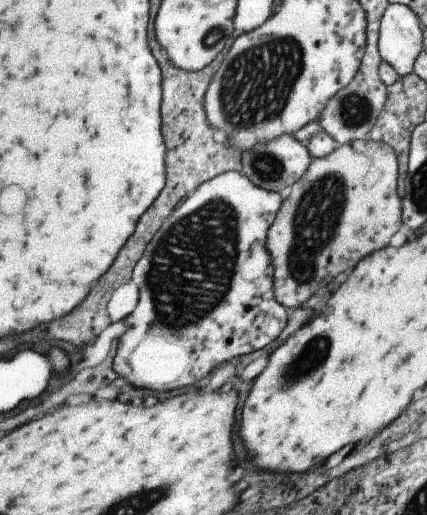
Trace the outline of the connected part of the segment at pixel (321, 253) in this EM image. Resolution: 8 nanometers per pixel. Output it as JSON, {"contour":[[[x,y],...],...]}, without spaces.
{"contour":[[[369,138],[338,144],[328,155],[311,158],[306,171],[290,186],[289,195],[282,199],[266,232],[265,246],[272,262],[272,293],[279,304],[287,310],[296,309],[317,288],[325,286],[335,272],[353,270],[367,252],[375,252],[389,244],[389,238],[401,225],[397,175],[393,149]]]}

